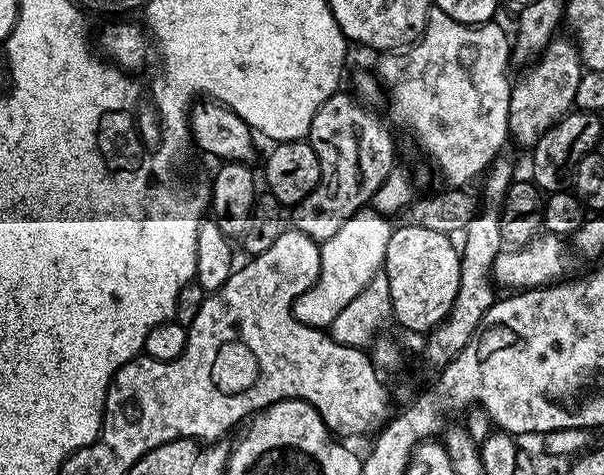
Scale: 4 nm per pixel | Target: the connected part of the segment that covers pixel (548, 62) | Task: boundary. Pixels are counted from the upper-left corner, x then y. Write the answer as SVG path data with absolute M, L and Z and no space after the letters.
M562 36L556 37L546 50L526 67L520 82L516 81L509 96L509 116L507 133L512 143L534 148L537 140L553 128L565 115L570 114L575 106L577 84L585 73L585 67L579 57L579 48L574 41L567 42Z

